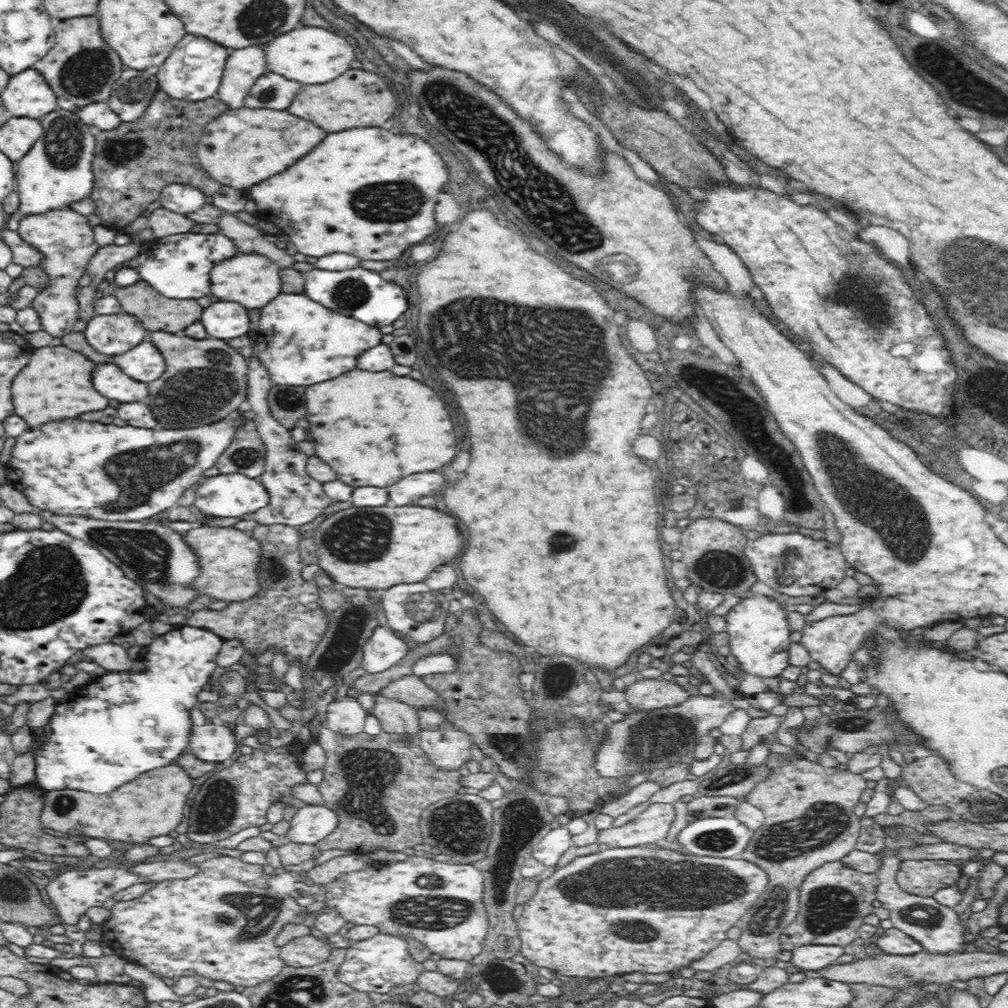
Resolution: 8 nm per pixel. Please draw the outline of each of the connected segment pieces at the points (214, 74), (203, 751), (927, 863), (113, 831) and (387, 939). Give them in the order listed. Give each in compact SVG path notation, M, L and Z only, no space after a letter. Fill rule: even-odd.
M184 36L172 56L164 64L155 68L154 72L160 90L169 94L173 99L190 100L194 103L198 100L207 100L216 97L223 78L226 58L229 54L224 46L206 40L202 36Z
M212 724L193 725L189 736L189 750L206 762L224 762L236 752L237 742L233 726Z
M905 860L897 882L904 892L932 897L942 888L956 886L962 874L961 866L951 860Z
M170 764L145 772L134 782L128 782L112 794L96 796L72 789L45 791L40 822L68 836L89 836L90 839L117 840L143 845L155 836L166 836L176 830L184 818L192 778L178 764Z
M379 932L369 940L351 943L352 945L344 950L345 960L340 964L336 975L340 977L340 982L356 988L357 991L386 994L391 993L395 987L412 987L418 976L425 971L424 965L413 958L409 944L403 938Z

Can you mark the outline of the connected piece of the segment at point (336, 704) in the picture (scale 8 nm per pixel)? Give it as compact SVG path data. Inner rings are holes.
M337 696L329 702L326 712L326 726L346 736L364 733L365 720L369 713L354 696Z

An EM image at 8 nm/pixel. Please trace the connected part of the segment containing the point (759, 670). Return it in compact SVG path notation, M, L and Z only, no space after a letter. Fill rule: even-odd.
M750 596L742 600L725 618L725 631L729 634L729 646L740 669L760 678L777 677L789 665L790 627L785 606L774 598Z

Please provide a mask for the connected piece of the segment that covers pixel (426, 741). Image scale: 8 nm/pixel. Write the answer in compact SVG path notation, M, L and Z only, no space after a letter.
M448 721L435 731L421 730L417 742L431 756L436 767L445 771L459 771L462 765L478 757L471 736L467 732L452 728Z

